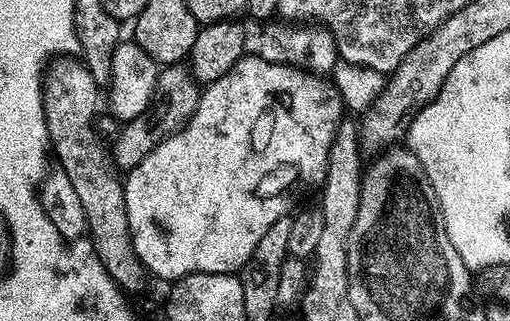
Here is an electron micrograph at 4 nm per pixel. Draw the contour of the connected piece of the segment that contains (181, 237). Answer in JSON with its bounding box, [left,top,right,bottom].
[124,53,343,281]

